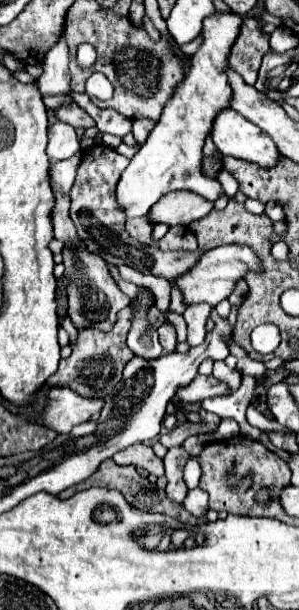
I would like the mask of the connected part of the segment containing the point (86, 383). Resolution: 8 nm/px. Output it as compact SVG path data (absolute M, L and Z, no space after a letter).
M132 305L122 309L112 331L104 333L100 329L78 329L78 337L72 347L72 355L60 361L58 371L46 381L44 387L68 387L82 397L106 397L120 383L120 373L124 365L134 357L126 347L126 335L132 327Z

